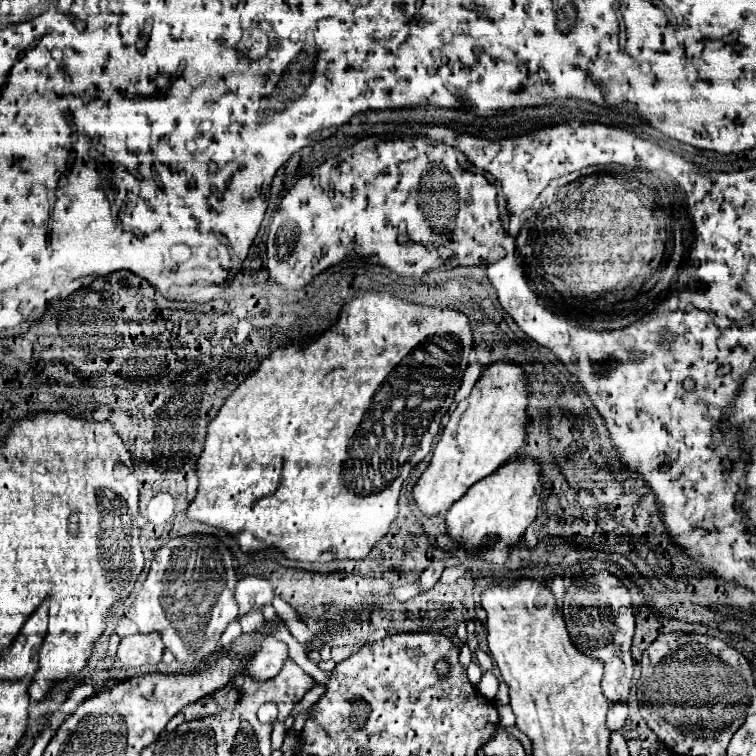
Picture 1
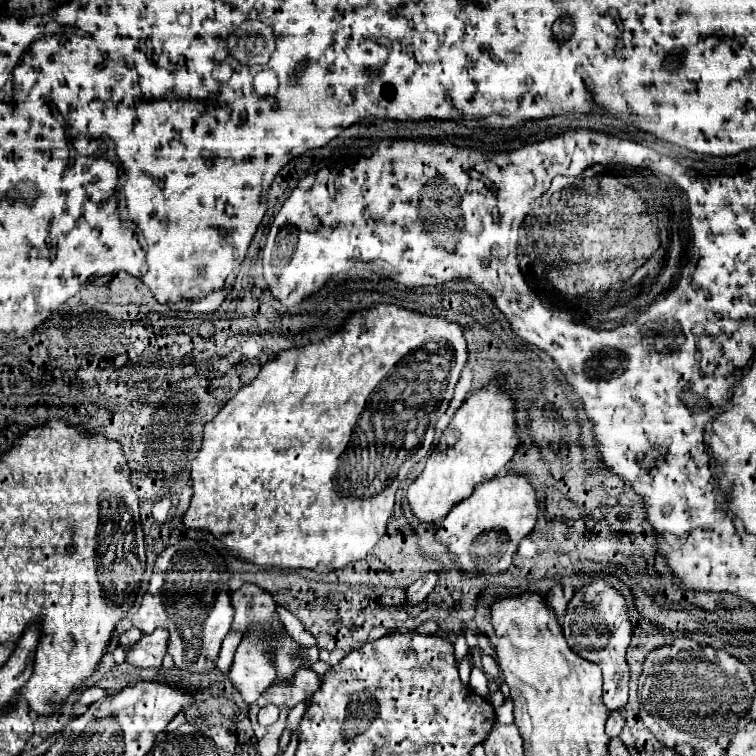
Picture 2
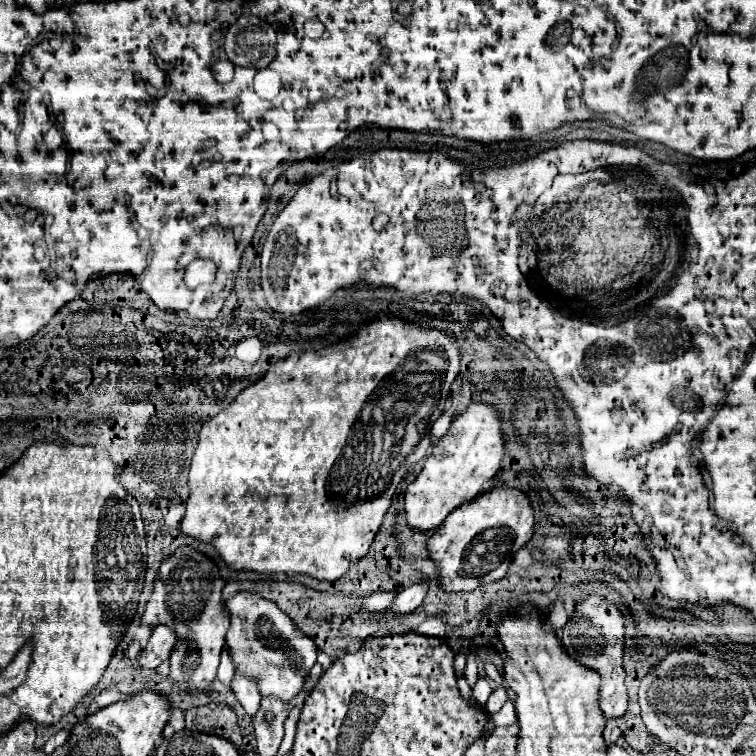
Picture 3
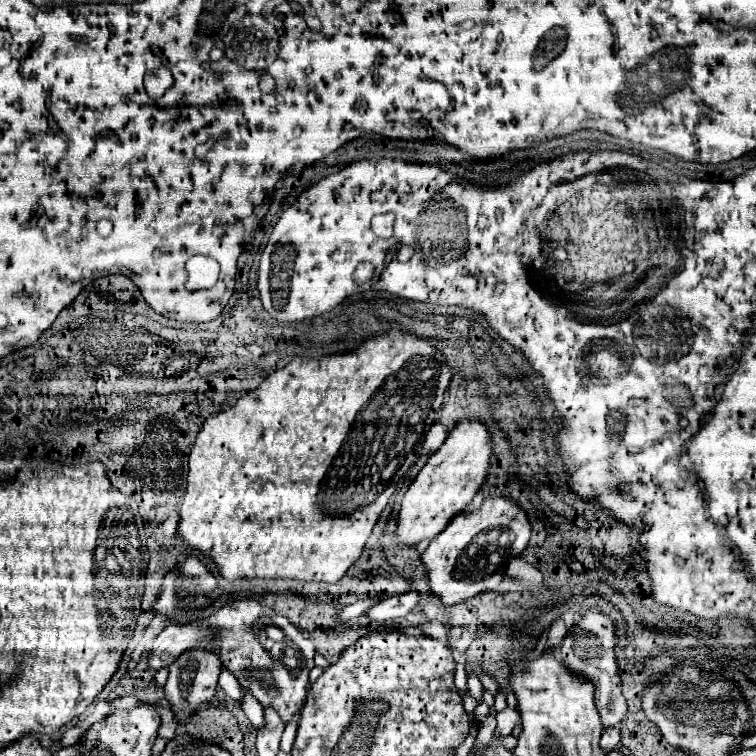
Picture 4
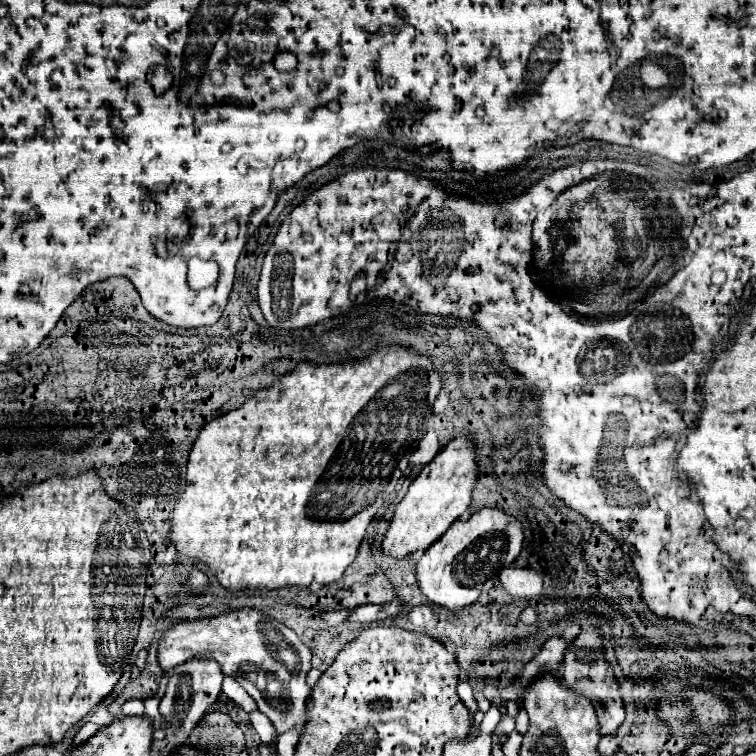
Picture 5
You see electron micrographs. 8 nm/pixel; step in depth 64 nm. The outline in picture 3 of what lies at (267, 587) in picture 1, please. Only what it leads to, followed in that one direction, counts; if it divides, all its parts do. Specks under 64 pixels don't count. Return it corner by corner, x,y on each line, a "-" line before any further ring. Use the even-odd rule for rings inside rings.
236,592
226,608
230,612
230,630
226,634
226,644
238,670
258,678
262,696
276,696
290,700
300,692
304,676
316,662
316,644
294,628
292,620
270,600
262,598
258,592

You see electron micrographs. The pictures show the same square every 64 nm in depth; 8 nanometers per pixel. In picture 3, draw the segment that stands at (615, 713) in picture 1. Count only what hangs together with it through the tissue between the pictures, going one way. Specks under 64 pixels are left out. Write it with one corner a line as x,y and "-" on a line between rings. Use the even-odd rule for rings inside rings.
618,718
608,720
608,722
606,722
606,730
604,730
604,740
606,740
608,744
612,744
612,742
616,742
620,736
622,736
620,720
618,720

